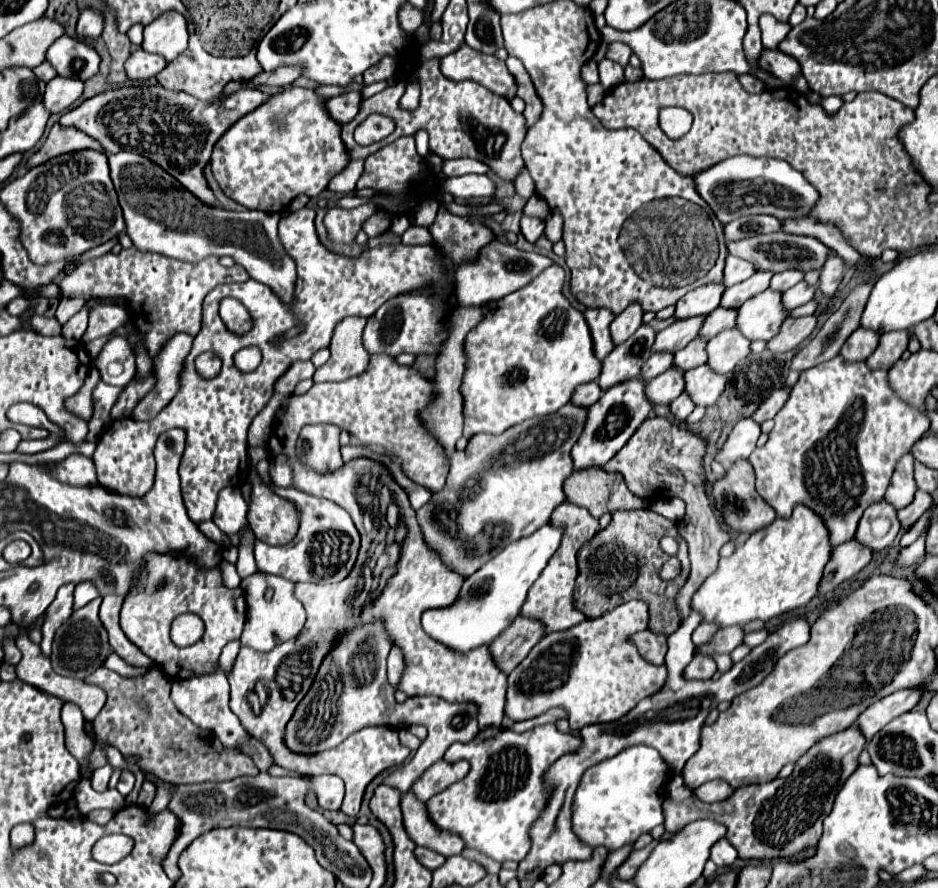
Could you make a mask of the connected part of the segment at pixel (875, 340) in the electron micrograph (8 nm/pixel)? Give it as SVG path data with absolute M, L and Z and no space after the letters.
M857 328L857 330L849 336L847 344L843 346L841 356L843 356L845 360L851 360L851 362L867 360L867 358L875 352L875 348L879 346L879 338L881 338L881 336L879 336L879 332L875 332L875 330Z

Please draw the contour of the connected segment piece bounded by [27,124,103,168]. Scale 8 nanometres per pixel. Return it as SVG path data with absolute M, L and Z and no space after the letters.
M53 124L43 146L27 160L27 168L39 166L59 154L67 154L83 148L95 148L103 152L103 148L99 148L99 144L95 144L95 140L91 140L89 136L83 136L83 132L75 132L75 128L63 128L59 124Z

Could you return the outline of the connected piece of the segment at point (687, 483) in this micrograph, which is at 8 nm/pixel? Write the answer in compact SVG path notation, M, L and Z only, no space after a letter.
M653 416L647 418L631 436L627 442L627 448L621 448L605 470L619 470L627 482L627 488L643 498L657 498L657 496L679 496L687 504L687 514L681 520L679 534L689 544L689 560L691 560L691 574L687 584L679 590L677 604L679 612L683 612L683 618L689 616L691 610L691 598L699 590L699 586L705 582L707 576L711 576L717 570L719 562L719 548L731 540L731 534L721 528L719 520L713 514L709 496L707 496L707 476L703 470L703 456L707 450L707 442L699 432L681 428L673 424L665 416Z

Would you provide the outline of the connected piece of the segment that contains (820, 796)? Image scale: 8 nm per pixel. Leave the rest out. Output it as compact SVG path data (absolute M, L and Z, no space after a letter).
M849 726L837 734L821 738L817 744L813 744L797 762L785 780L773 780L767 784L753 784L753 786L743 786L735 790L733 796L729 796L723 802L715 804L703 804L689 788L685 788L681 776L673 776L665 788L665 800L663 800L663 816L665 816L665 830L675 832L681 830L685 824L699 820L699 818L711 818L719 824L727 826L727 840L731 840L733 848L739 852L741 860L779 860L779 858L789 858L805 848L815 848L821 836L821 824L825 816L831 812L833 802L837 792L843 788L847 778L857 770L859 754L865 748L865 736L861 734L859 726Z

